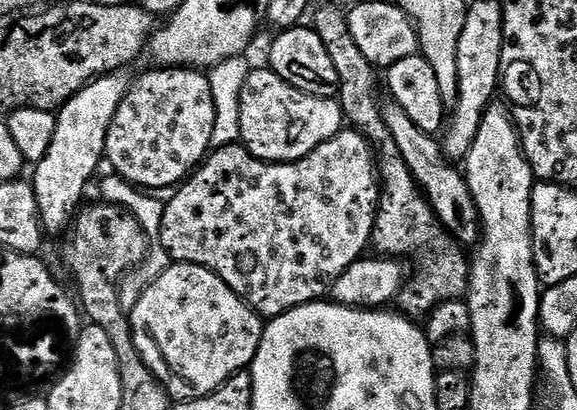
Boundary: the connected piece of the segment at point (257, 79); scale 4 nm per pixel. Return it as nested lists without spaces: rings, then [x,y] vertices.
[[[269,68],[252,69],[251,74],[245,80],[245,88],[241,88],[241,142],[247,147],[247,151],[262,162],[296,162],[305,156],[309,156],[321,144],[325,144],[344,129],[345,119],[343,109],[335,98],[318,98],[309,96],[281,80]]]

